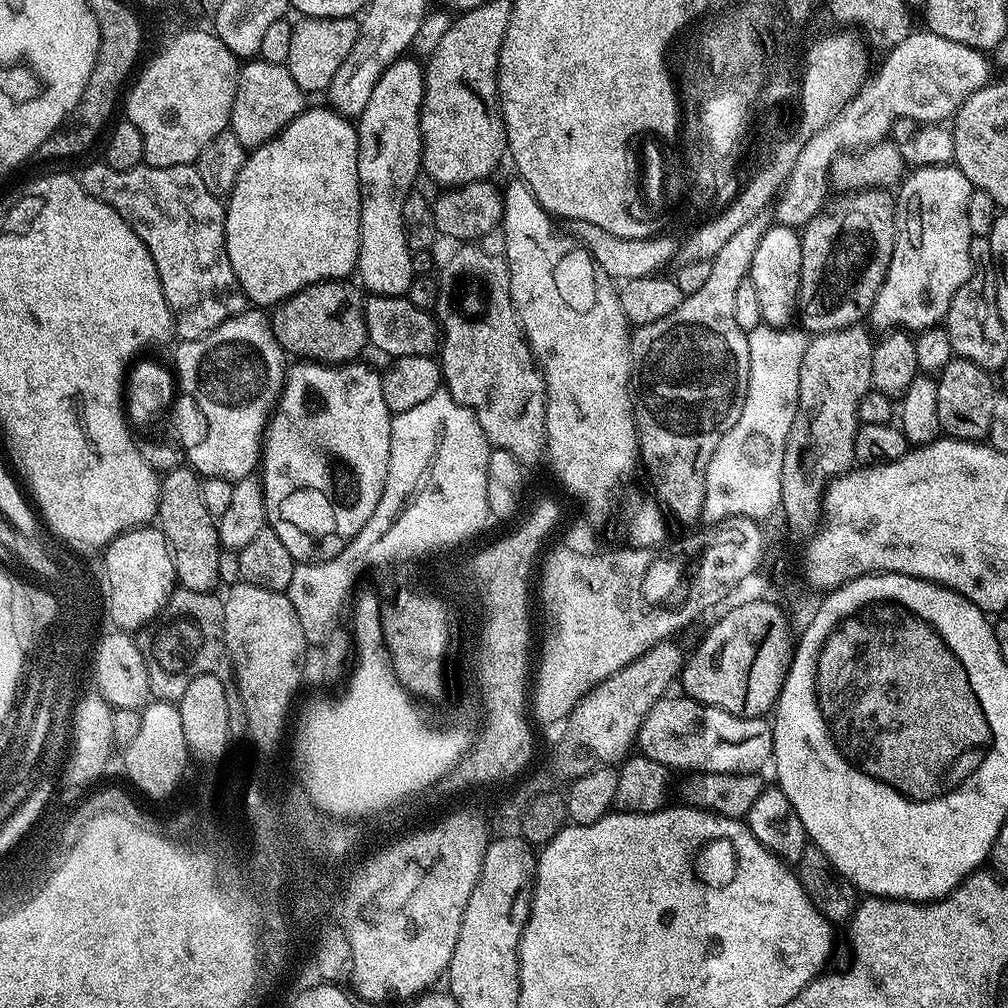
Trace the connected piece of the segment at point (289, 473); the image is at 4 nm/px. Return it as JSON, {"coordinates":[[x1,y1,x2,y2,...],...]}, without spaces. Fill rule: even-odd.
{"coordinates":[[296,362,287,369,284,389,280,391,280,398,268,421,266,435,262,441,262,483,264,485,264,515,267,527,282,538,282,546,290,550,293,560,302,564,317,564,323,560,334,558,349,542,356,537,358,530,366,526,370,514,378,506,382,498,384,483,388,477,388,459,390,458,390,426,393,413,389,412,384,395,382,394,381,373,367,368,361,362,349,362,347,364,317,364,315,362]]}

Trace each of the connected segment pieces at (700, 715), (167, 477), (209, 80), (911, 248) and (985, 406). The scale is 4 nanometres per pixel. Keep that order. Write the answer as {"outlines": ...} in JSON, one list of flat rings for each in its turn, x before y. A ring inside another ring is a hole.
{"outlines":[[[683,694,665,695,646,714,640,727,638,748,650,759,656,760,668,770,681,768,681,773,689,772,755,772,761,771,764,763,772,760,772,725,759,716,735,716,721,708,700,704,689,700]],[[187,466,163,473,156,516,160,531,168,539,168,549,172,552,179,587,212,592,214,586,221,583,218,556,222,545,217,521,210,514,210,510,206,510,206,502,202,502,200,481,201,477]],[[177,31,177,36,145,66,144,73,135,77,126,118,142,134,147,167,192,164,200,151,229,127,238,58,217,38,215,31,206,31]],[[951,163,917,167,914,172,903,177,896,196,896,241,894,254,886,278,872,303,871,327,880,330,907,330,919,334,925,328,935,328,948,315,954,294,972,276,974,265,970,258,970,242,973,232,967,218,971,194,974,191,970,178]],[[953,358,939,372,936,385,938,386,938,422,941,433,954,440,987,441,994,404,998,399,997,385,988,371,969,360]]]}

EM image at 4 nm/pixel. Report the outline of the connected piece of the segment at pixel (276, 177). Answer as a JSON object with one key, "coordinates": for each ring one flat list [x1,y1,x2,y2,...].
{"coordinates":[[331,107,312,108,300,113,294,122,290,122,272,140,268,140,260,148,251,149,245,159,242,170,238,174,238,182,234,182,232,191,226,197,224,213,224,241,226,254,230,258,230,266,236,275,237,285,253,305,269,304,275,306,288,300,296,292,306,286,318,284,321,280,344,280,356,272,356,259,360,249,360,183,358,182,358,142,356,141,356,124,349,117,340,115]]}

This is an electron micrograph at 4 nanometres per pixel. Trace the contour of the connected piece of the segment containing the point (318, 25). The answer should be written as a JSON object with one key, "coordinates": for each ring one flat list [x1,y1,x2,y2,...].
{"coordinates":[[309,16,295,21,290,38,290,58,287,66,294,82,305,94,323,93,330,86,334,74,338,74,338,66,346,62,346,54,354,50,354,42,360,29,359,19,351,16,326,18,325,16]]}

